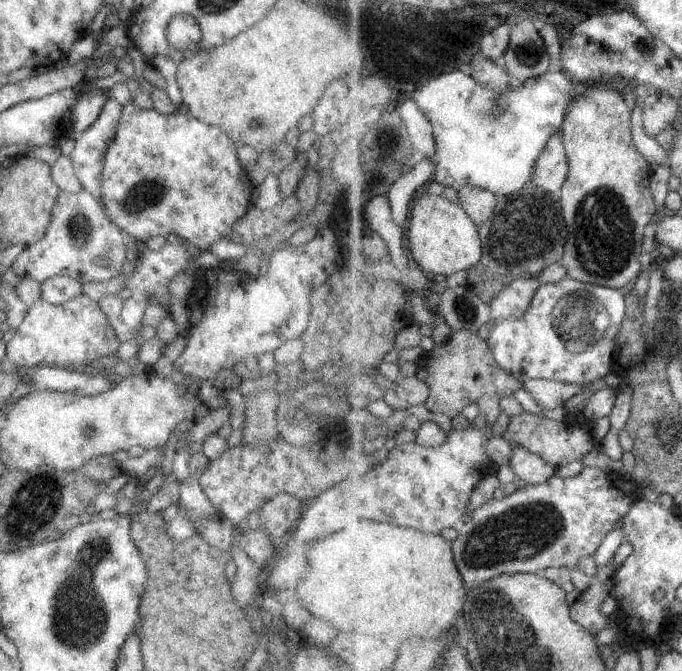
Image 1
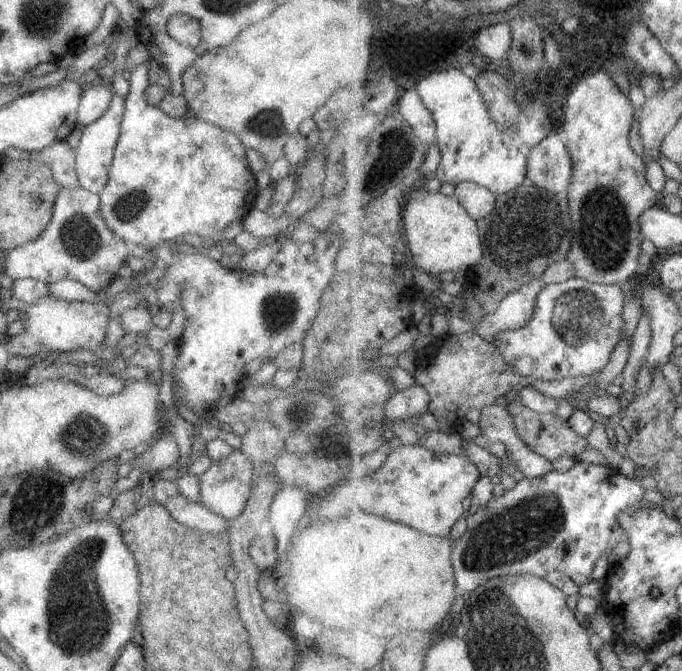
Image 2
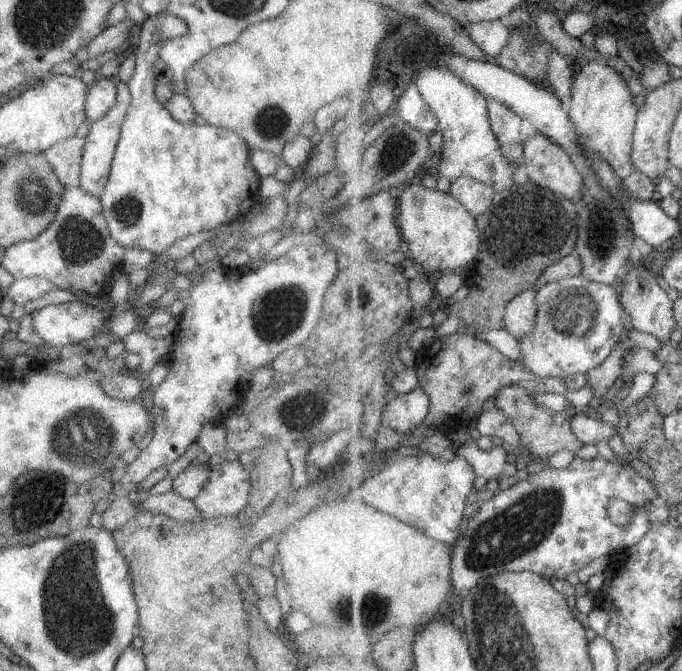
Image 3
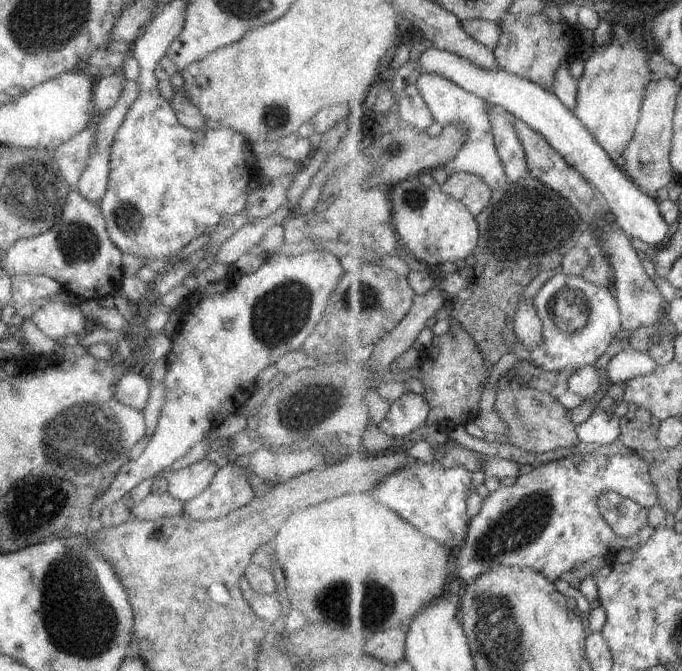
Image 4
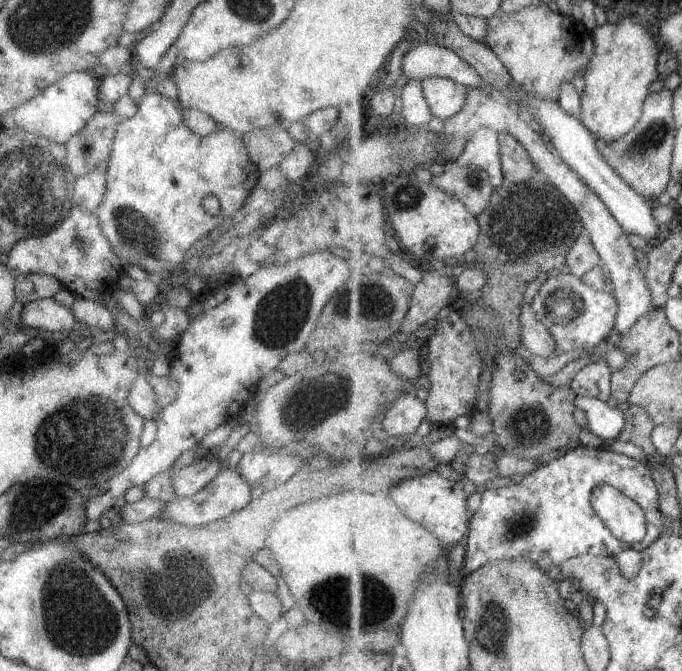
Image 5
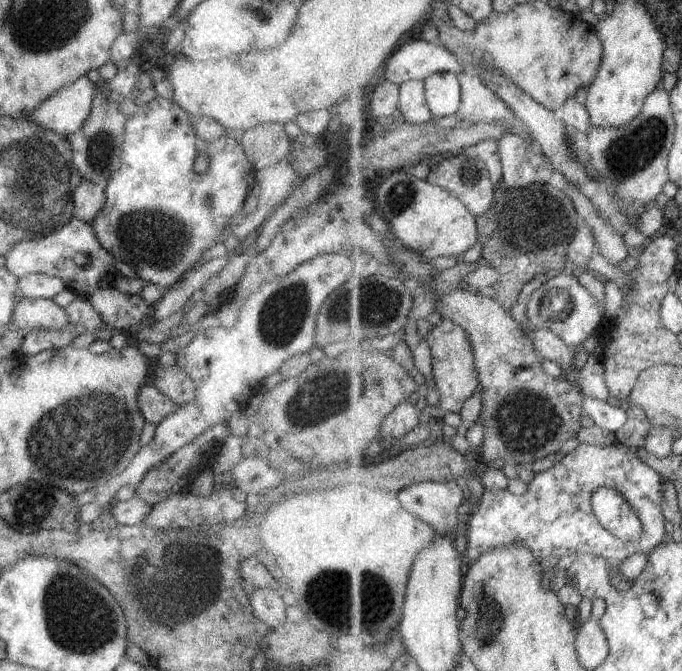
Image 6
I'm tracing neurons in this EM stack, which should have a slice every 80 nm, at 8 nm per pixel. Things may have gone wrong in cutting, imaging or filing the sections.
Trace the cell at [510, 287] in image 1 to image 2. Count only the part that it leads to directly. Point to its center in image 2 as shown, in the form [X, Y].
[517, 310]

